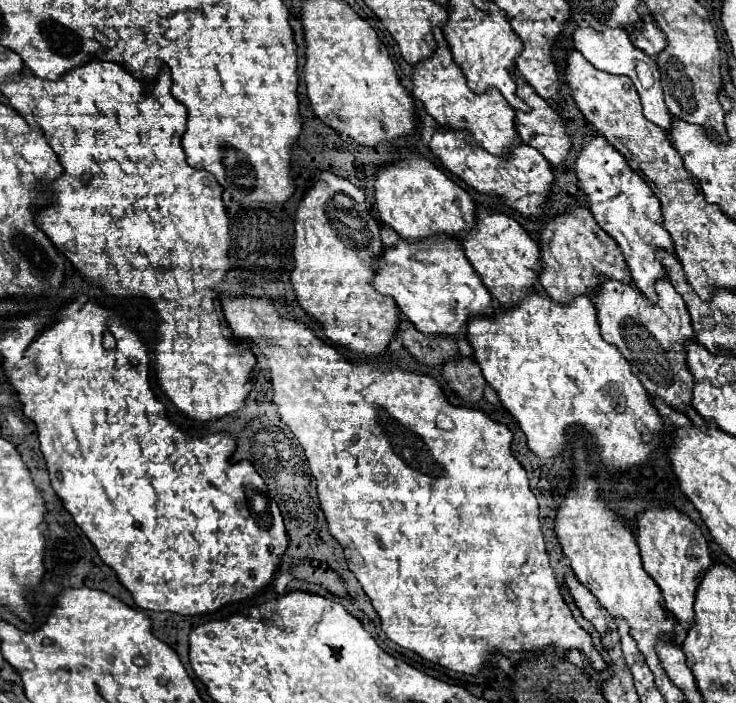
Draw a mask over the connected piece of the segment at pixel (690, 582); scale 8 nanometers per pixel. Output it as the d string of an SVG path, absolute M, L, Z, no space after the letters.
M649 508L637 514L637 546L645 572L663 592L665 608L687 628L693 622L693 600L699 578L711 564L707 542L699 526L677 508Z

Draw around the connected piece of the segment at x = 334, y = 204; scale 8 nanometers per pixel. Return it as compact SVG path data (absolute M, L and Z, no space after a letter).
M317 170L313 176L315 184L307 190L307 194L299 200L295 210L295 270L291 272L291 284L297 294L303 310L315 318L323 328L327 338L335 344L347 346L361 356L377 356L387 350L389 340L393 338L399 324L399 308L391 302L391 298L379 294L373 286L369 286L373 278L373 258L377 258L383 250L379 224L369 216L365 206L365 194L357 186L353 186L347 178L335 176L333 172Z

